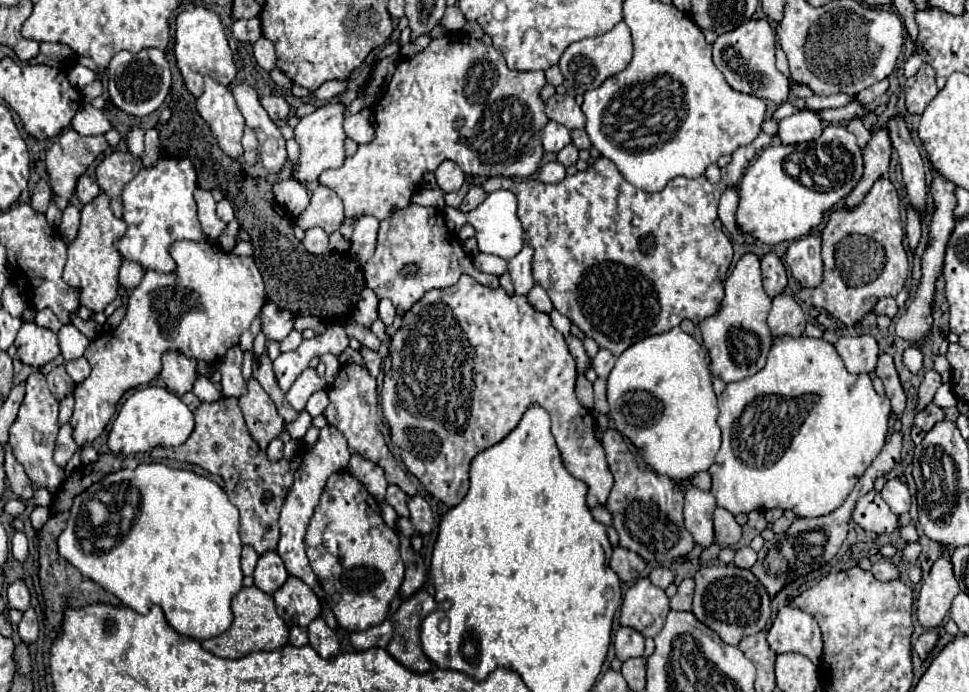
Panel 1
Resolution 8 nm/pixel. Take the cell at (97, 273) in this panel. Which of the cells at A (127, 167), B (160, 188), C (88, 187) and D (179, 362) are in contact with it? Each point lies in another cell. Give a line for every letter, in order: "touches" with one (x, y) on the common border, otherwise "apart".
A: touches (110, 206)
B: touches (118, 238)
C: touches (92, 199)
D: apart

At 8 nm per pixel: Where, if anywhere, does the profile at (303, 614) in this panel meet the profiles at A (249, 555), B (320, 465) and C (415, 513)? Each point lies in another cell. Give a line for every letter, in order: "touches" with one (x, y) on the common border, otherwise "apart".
A: apart
B: touches (307, 585)
C: apart

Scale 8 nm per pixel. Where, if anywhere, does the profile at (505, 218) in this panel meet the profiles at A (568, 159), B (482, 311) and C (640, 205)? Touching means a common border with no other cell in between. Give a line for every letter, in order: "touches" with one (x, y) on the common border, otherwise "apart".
A: apart
B: apart
C: touches (517, 209)

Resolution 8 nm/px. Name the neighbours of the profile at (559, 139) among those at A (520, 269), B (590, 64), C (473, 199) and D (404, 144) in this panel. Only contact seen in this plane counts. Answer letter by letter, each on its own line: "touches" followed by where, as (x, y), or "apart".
A: apart
B: apart
C: apart
D: touches (542, 134)

